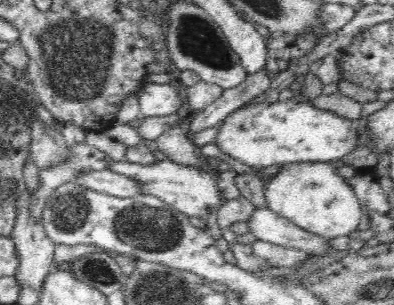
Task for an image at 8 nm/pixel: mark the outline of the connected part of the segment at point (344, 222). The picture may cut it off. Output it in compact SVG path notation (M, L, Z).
M295 162L281 164L281 168L276 174L266 179L265 184L266 207L271 211L278 213L282 218L288 219L301 230L319 235L324 238L333 238L349 236L357 232L359 220L364 215L364 209L361 207L353 186L347 179L339 175L335 166L327 162Z

